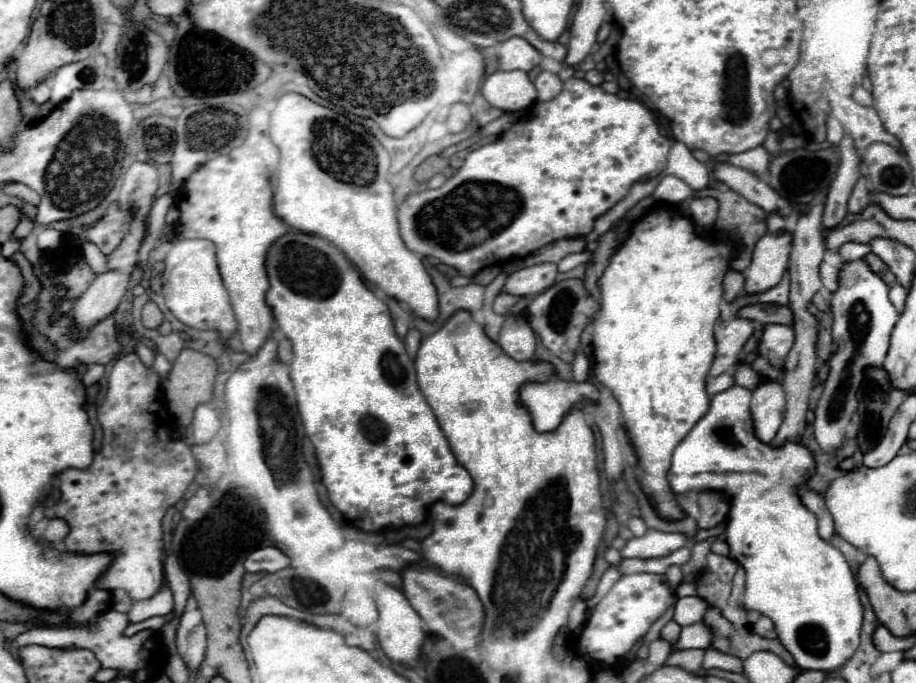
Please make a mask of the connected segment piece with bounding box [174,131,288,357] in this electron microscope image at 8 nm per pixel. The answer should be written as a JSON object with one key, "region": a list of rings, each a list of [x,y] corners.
{"region":[[[250,131],[246,141],[230,151],[228,155],[214,157],[210,163],[194,171],[188,181],[180,187],[176,203],[180,209],[180,219],[174,223],[178,239],[208,239],[216,245],[220,277],[230,293],[230,303],[238,321],[238,335],[242,339],[242,349],[246,355],[256,355],[258,349],[270,339],[274,331],[274,317],[264,301],[264,293],[270,287],[264,269],[264,257],[268,247],[288,231],[288,225],[276,217],[272,209],[272,185],[270,175],[278,167],[278,149],[270,141],[266,131]]]}

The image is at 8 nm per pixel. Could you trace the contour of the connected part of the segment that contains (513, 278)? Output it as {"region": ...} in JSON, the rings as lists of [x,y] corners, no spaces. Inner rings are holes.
{"region":[[[542,263],[542,265],[534,265],[534,267],[524,267],[514,271],[508,279],[506,285],[502,287],[502,293],[508,295],[538,295],[544,289],[552,287],[556,281],[558,269],[554,263]]]}

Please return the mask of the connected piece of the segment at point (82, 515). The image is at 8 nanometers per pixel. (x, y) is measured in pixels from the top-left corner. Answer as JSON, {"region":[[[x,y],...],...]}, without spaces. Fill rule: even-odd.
{"region":[[[136,353],[120,355],[108,377],[106,401],[98,407],[98,421],[102,425],[104,437],[102,447],[96,451],[94,461],[86,469],[66,469],[56,475],[60,499],[56,505],[44,509],[46,519],[64,519],[70,527],[64,539],[64,549],[78,555],[110,553],[112,563],[94,583],[96,589],[122,589],[130,599],[150,599],[162,587],[162,517],[168,507],[182,499],[184,491],[190,487],[196,475],[196,461],[190,447],[180,441],[166,437],[160,443],[158,437],[158,417],[150,409],[160,409],[160,375],[146,367]]]}

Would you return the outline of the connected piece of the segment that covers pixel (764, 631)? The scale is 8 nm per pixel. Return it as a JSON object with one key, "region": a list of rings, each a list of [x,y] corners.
{"region":[[[748,611],[748,621],[750,621],[750,629],[766,639],[774,639],[774,625],[770,623],[770,619],[766,619],[764,615],[758,615],[756,611]]]}

